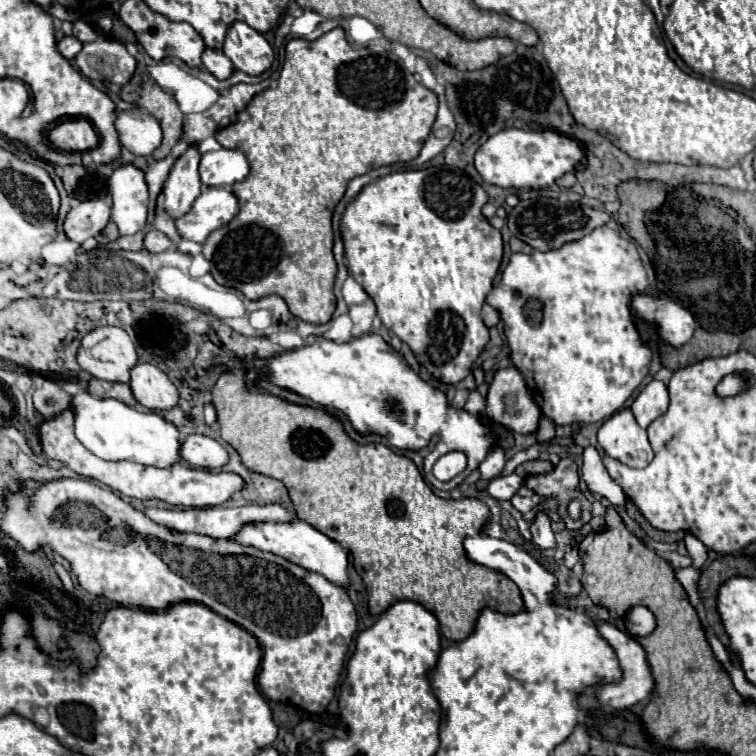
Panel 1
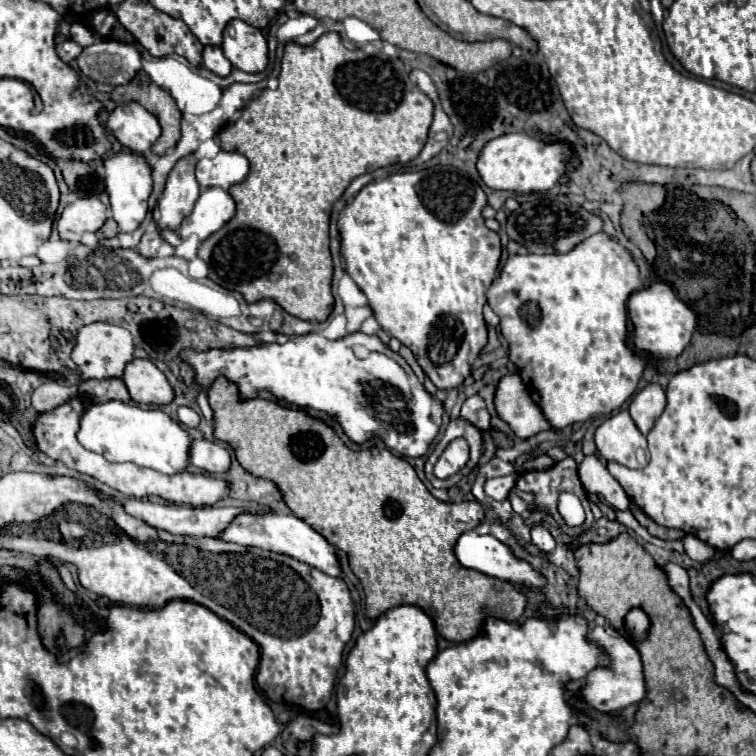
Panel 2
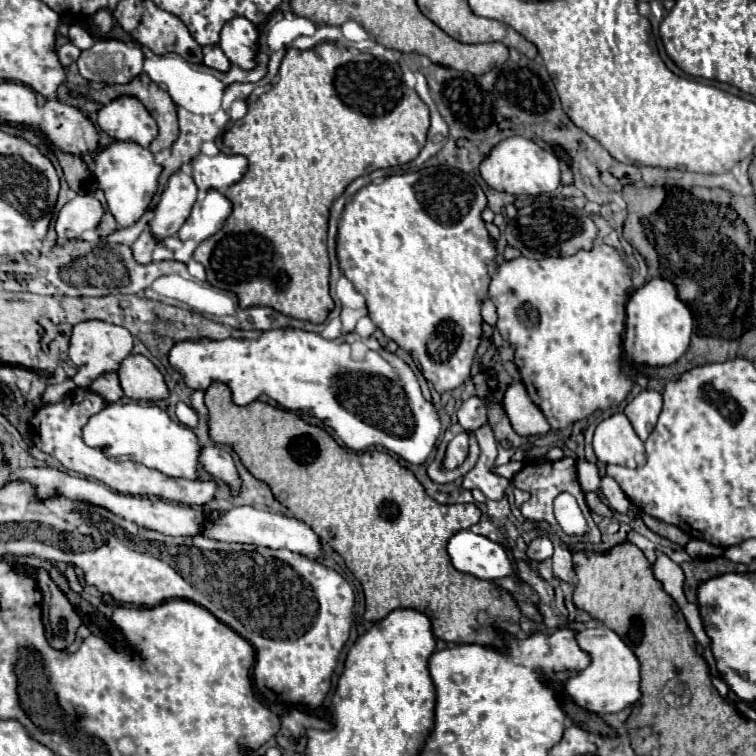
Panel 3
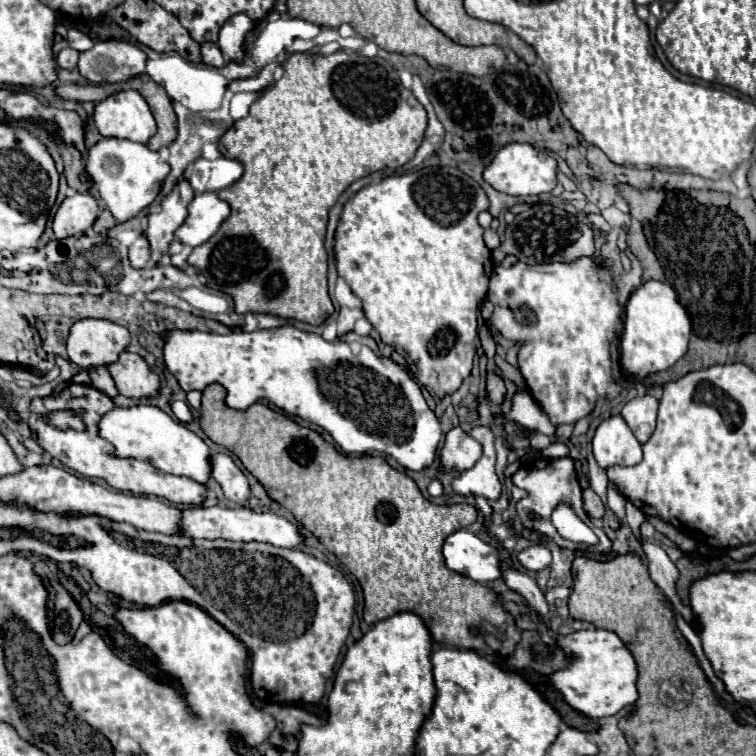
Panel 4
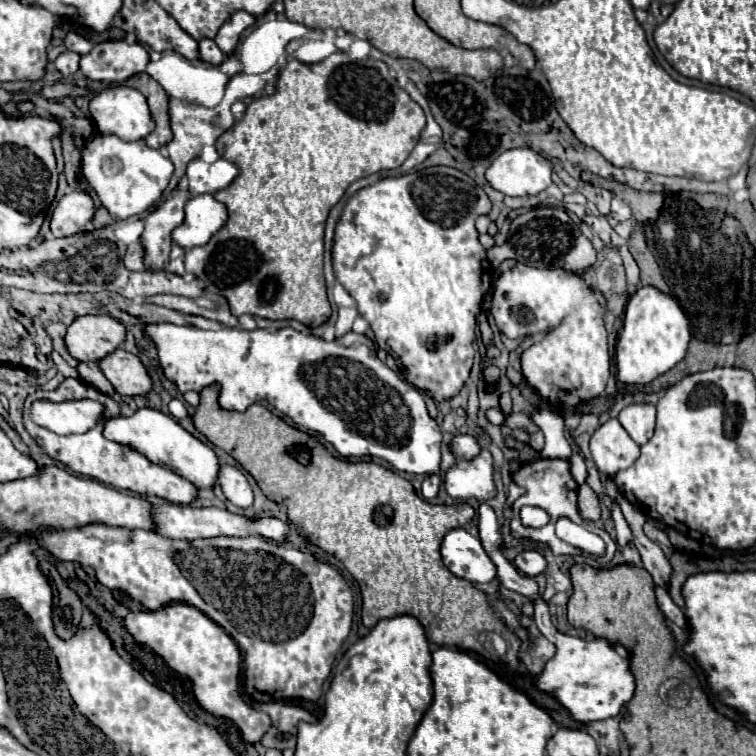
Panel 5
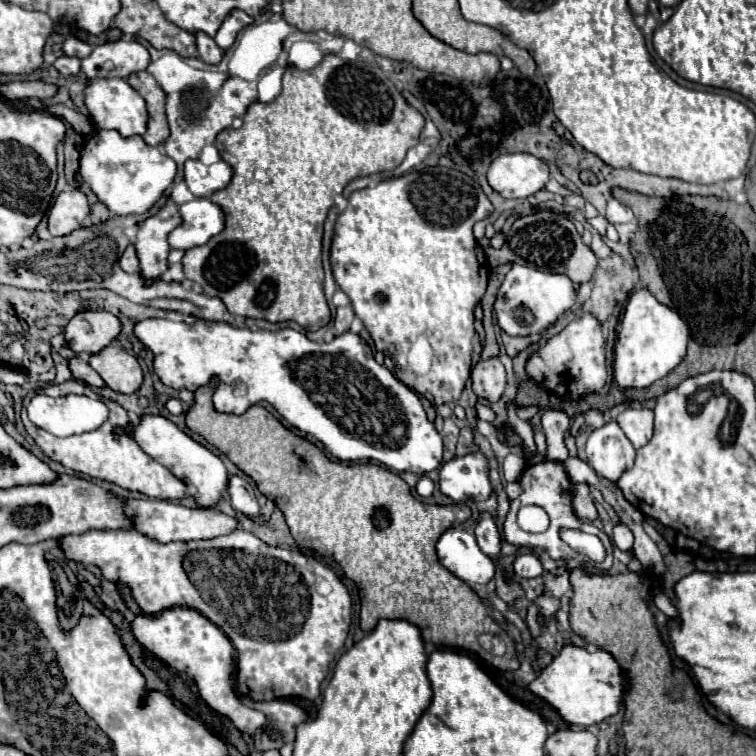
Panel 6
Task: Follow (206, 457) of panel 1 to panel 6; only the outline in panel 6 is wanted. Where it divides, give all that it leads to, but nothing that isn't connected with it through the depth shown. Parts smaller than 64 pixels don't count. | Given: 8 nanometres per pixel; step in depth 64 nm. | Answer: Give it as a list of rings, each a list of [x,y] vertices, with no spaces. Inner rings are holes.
[[[230,474],[230,480],[228,480],[228,498],[232,502],[232,506],[248,516],[256,516],[258,514],[258,502],[256,502],[256,496],[254,496],[254,490],[252,486],[240,478],[240,476],[234,476]]]

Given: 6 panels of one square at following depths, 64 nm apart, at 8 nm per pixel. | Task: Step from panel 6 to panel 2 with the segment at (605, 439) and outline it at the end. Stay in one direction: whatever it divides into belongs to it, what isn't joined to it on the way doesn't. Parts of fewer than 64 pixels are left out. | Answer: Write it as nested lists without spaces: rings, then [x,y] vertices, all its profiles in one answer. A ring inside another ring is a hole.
[[[620,410],[606,418],[596,430],[596,448],[604,460],[624,464],[628,468],[644,468],[648,464],[646,436],[636,428],[628,410]]]

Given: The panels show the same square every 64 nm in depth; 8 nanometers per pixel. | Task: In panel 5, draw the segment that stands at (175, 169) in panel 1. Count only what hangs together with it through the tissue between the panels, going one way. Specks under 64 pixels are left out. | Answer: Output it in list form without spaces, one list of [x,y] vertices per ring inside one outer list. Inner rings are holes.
[[[182,190],[180,194],[164,200],[152,214],[144,218],[144,232],[140,242],[144,246],[144,262],[148,268],[158,270],[170,256],[172,230],[184,220],[184,204],[188,202],[190,192]]]

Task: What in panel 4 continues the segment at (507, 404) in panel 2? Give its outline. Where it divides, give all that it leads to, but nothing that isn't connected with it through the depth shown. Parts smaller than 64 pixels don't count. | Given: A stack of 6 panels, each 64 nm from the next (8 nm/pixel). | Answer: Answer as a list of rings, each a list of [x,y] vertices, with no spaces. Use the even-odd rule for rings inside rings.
[[[522,388],[512,396],[512,412],[510,418],[532,432],[542,432],[546,436],[554,434],[554,426],[548,416],[540,410],[540,406],[530,398],[530,394],[522,392]]]

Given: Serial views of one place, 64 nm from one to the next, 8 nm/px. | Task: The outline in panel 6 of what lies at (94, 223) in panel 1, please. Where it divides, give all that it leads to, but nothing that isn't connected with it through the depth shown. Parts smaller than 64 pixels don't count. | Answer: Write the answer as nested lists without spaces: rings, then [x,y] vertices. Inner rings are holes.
[[[80,190],[60,192],[48,216],[48,230],[52,236],[66,236],[78,228],[84,228],[88,216],[90,204],[86,194]]]

